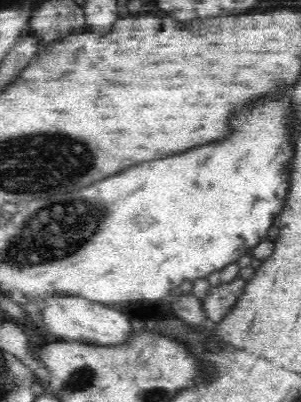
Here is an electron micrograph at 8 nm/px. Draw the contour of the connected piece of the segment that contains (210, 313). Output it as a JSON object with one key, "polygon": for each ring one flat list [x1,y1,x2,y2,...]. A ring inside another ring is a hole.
{"polygon":[[237,276,231,281,231,284,221,284,217,285,217,288,213,288,211,294,206,296,205,302,203,302,205,317,213,320,215,324,221,322,238,303,247,283,247,280]]}

